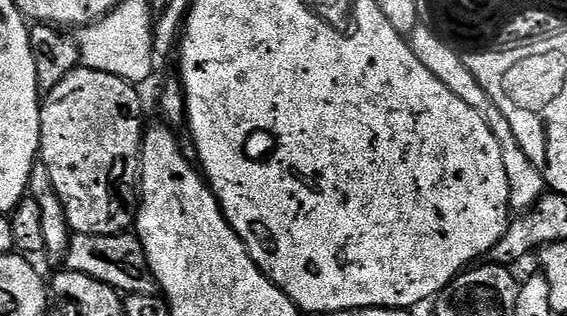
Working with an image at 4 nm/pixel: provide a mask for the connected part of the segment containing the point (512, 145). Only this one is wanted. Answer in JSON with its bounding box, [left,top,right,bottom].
[410,23,546,211]

